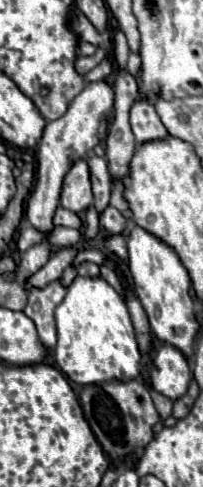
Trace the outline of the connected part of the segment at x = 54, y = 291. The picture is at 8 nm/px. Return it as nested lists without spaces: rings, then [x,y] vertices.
[[[59,281],[49,283],[45,289],[31,289],[29,291],[29,301],[27,301],[23,313],[35,323],[37,333],[39,333],[39,341],[43,343],[45,349],[55,347],[53,311],[63,301],[65,293],[67,293],[67,289]]]

